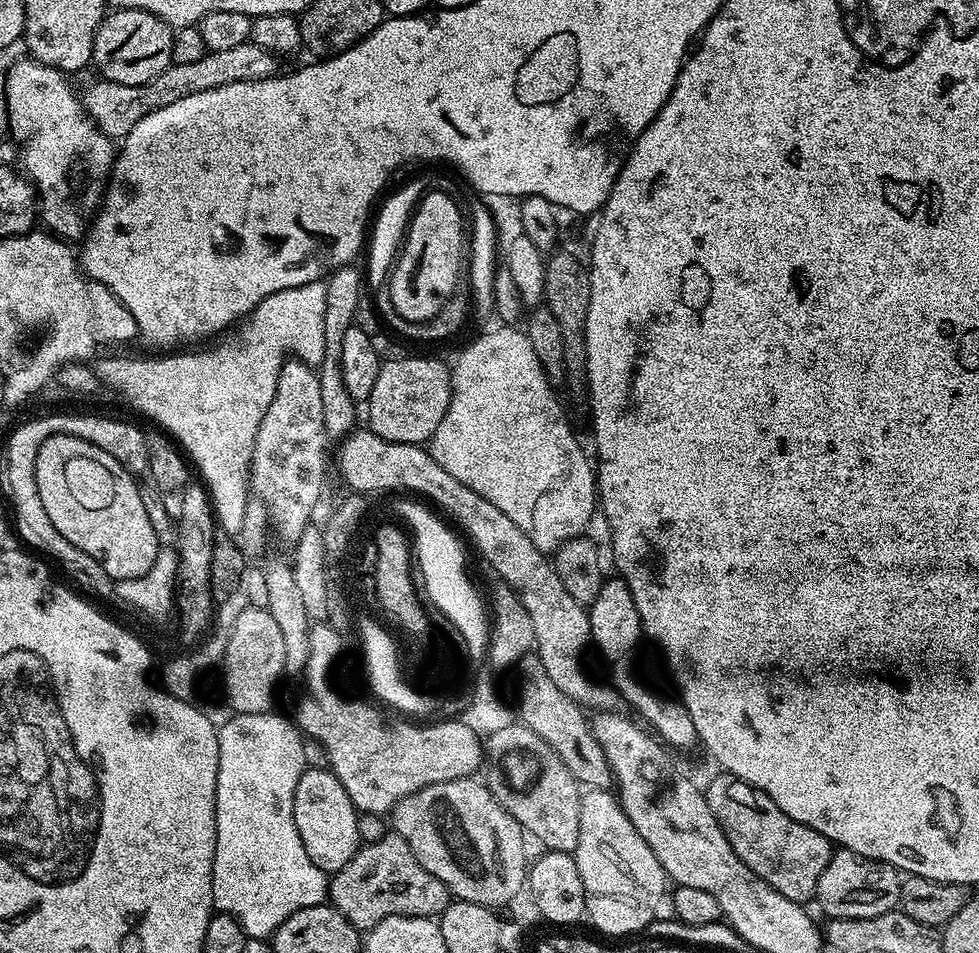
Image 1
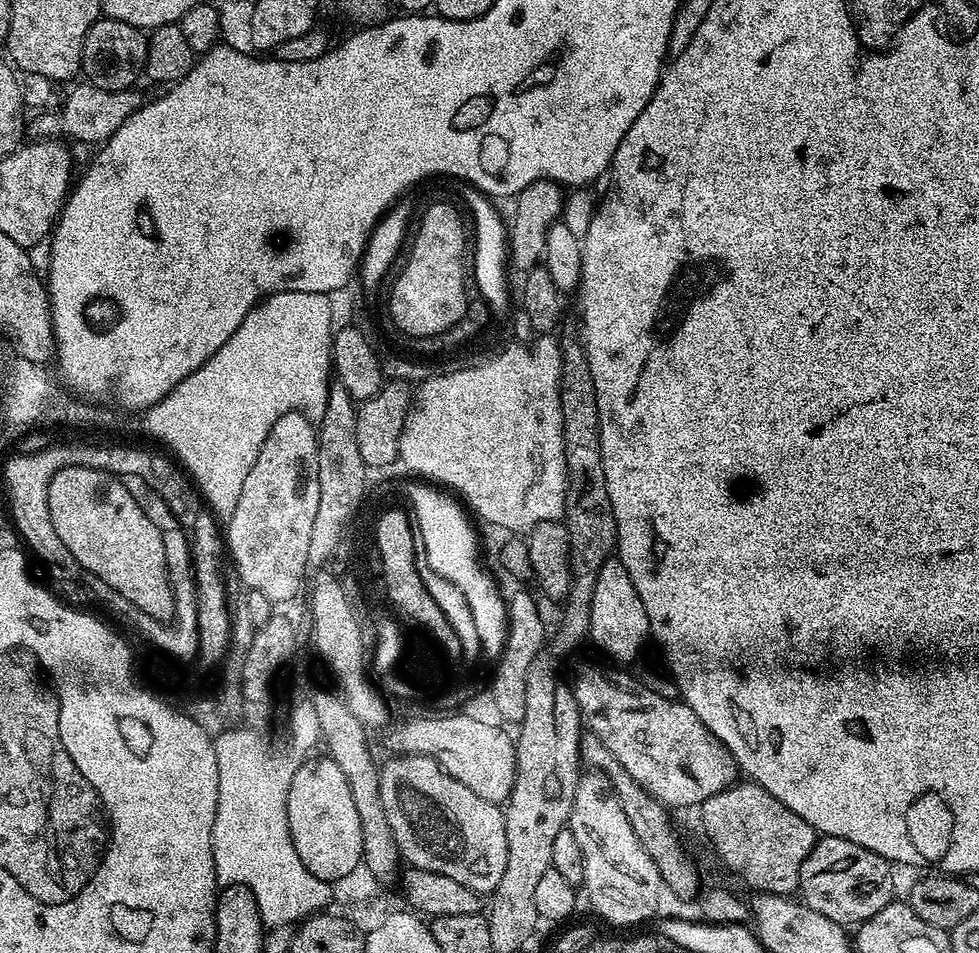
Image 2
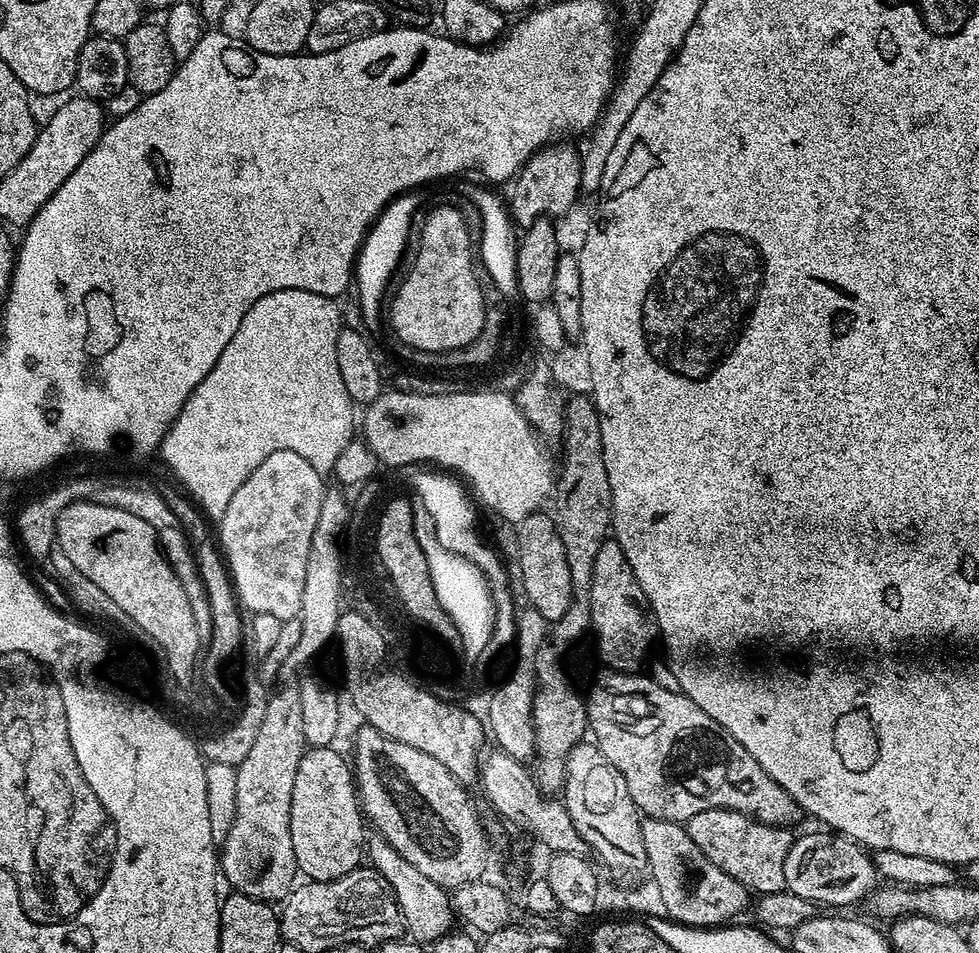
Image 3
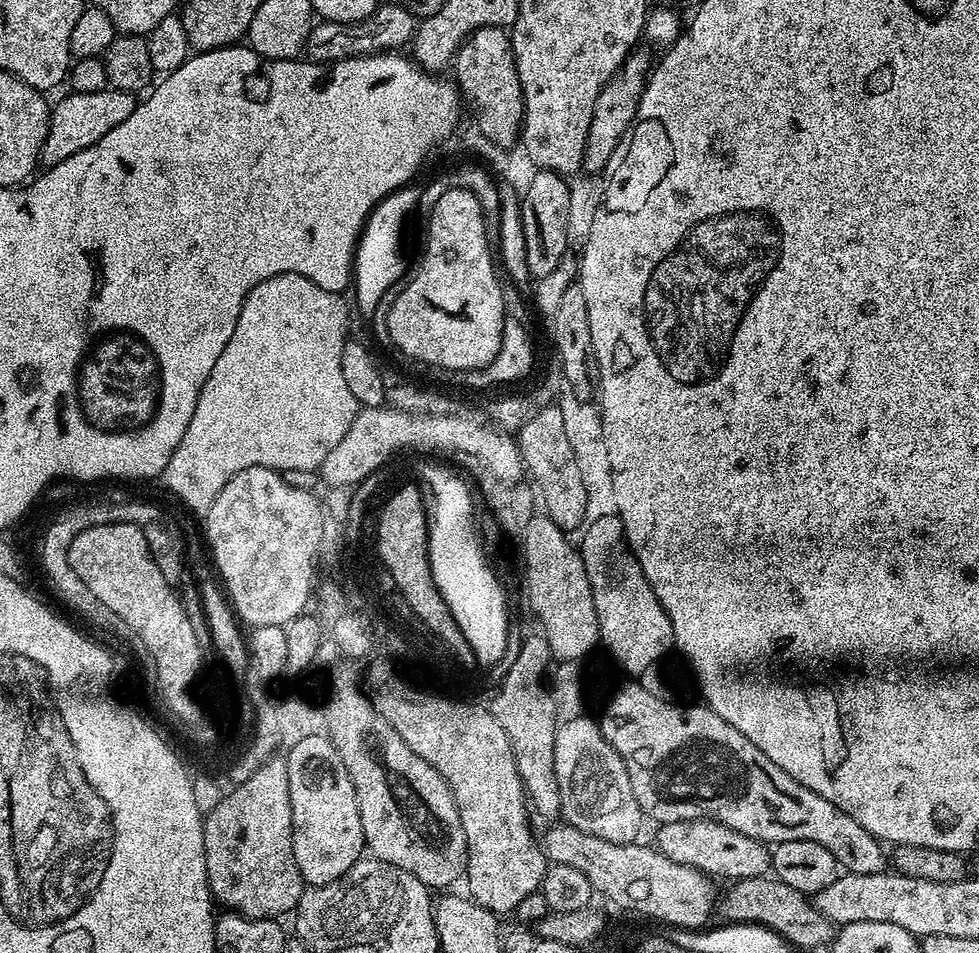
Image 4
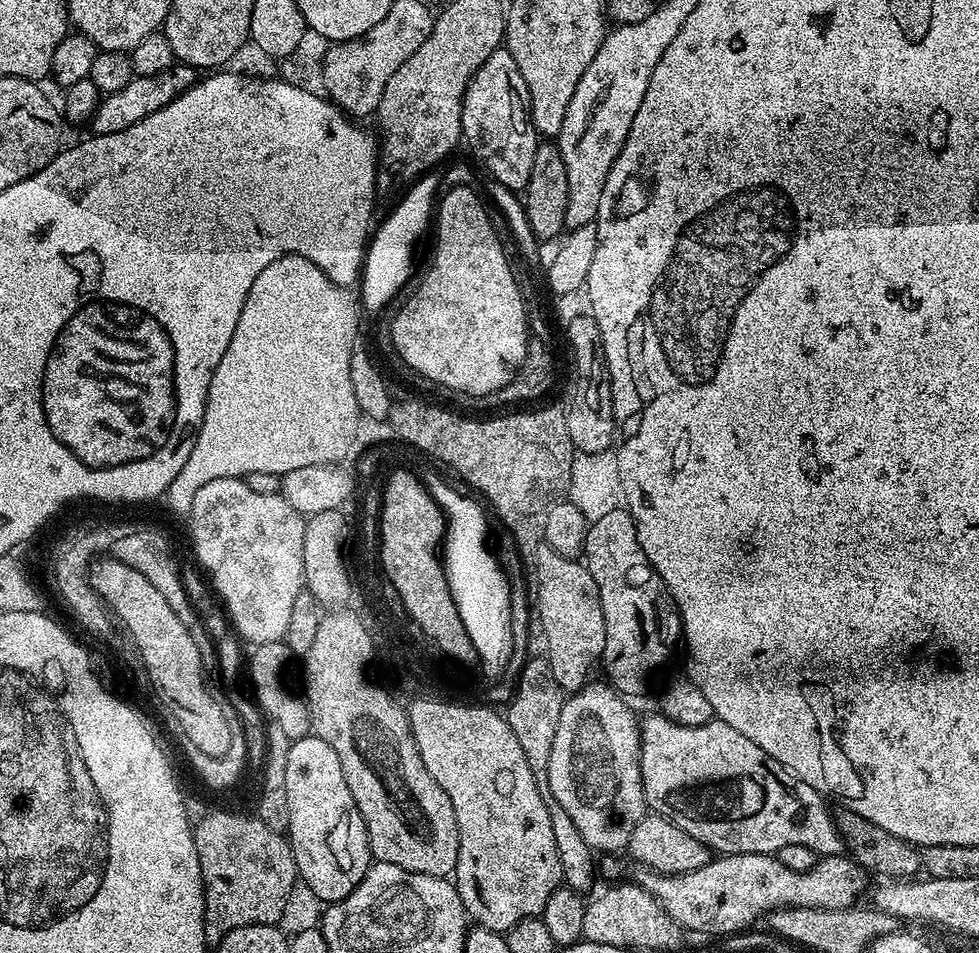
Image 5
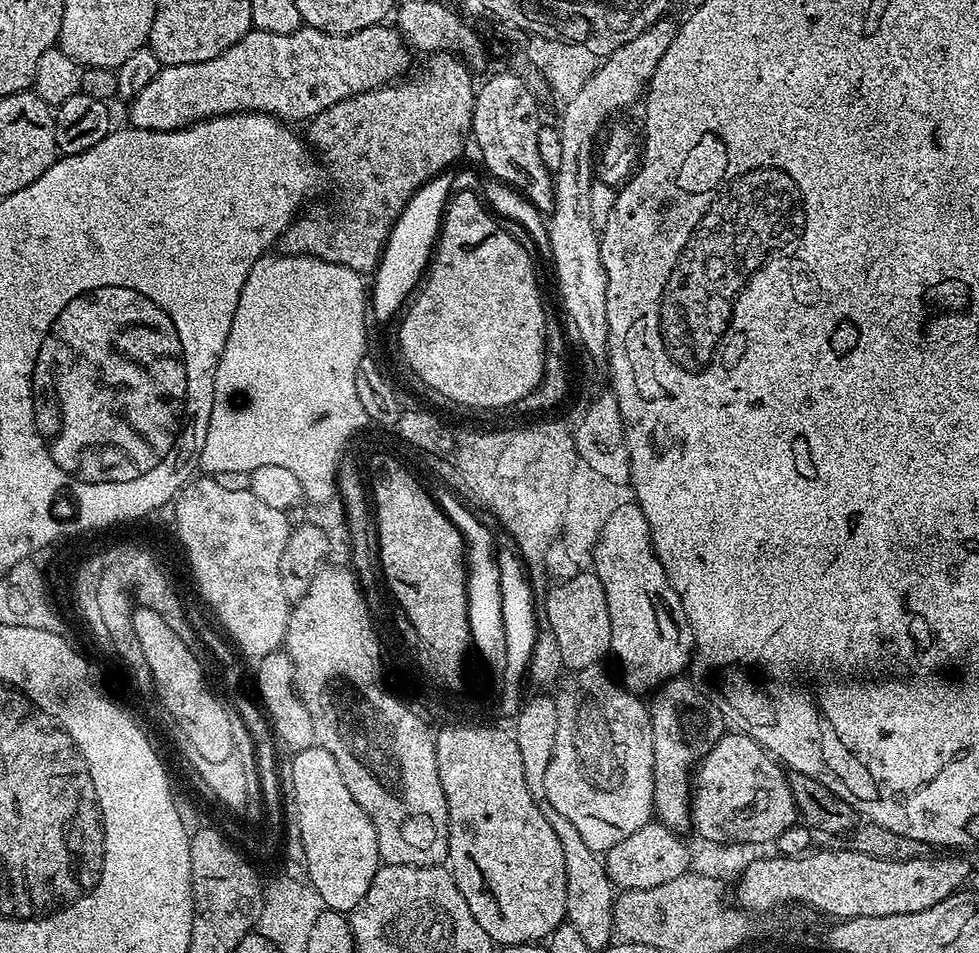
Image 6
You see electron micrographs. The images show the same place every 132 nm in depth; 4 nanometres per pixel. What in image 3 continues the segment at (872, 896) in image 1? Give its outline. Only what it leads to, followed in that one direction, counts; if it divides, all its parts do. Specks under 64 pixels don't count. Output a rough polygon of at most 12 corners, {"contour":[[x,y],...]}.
{"contour":[[832,830],[797,835],[785,889],[817,906],[871,893],[868,852]]}

